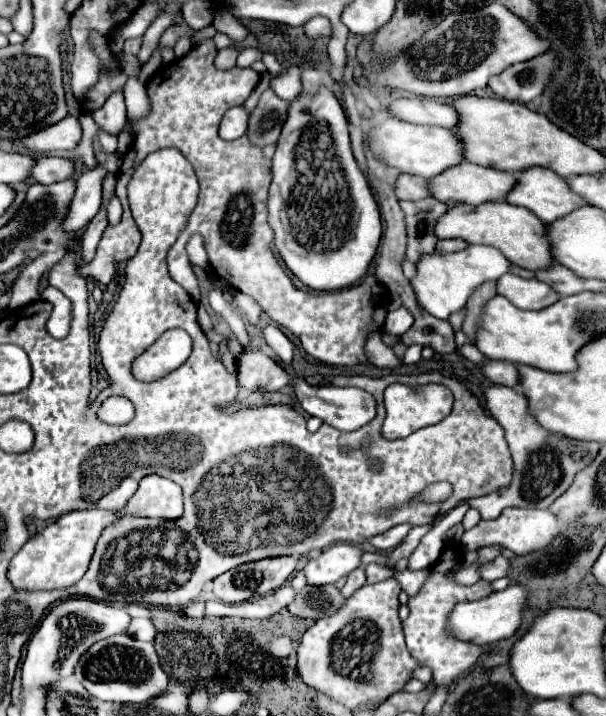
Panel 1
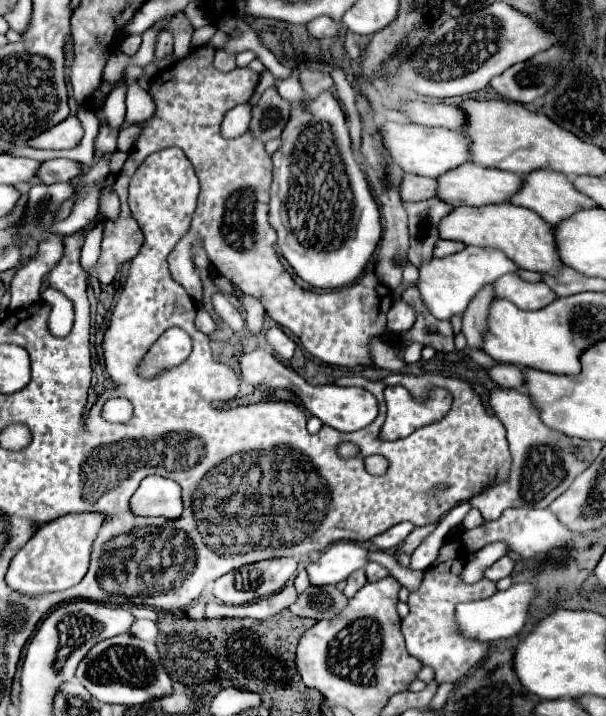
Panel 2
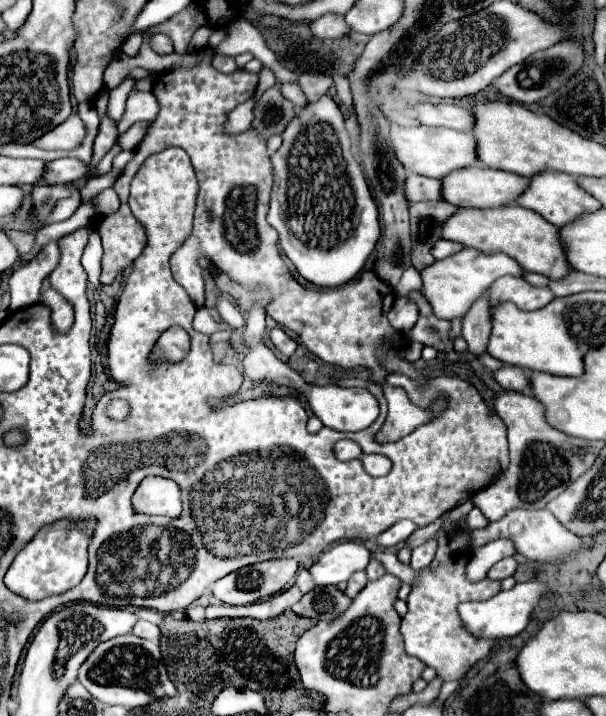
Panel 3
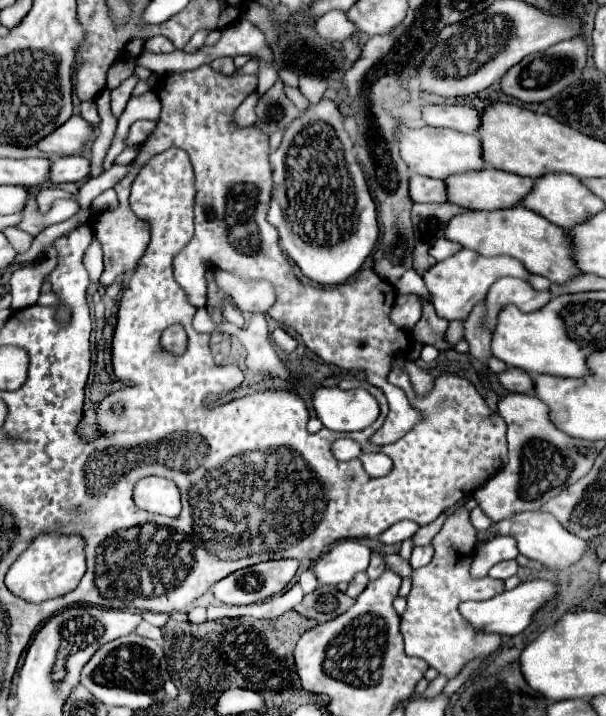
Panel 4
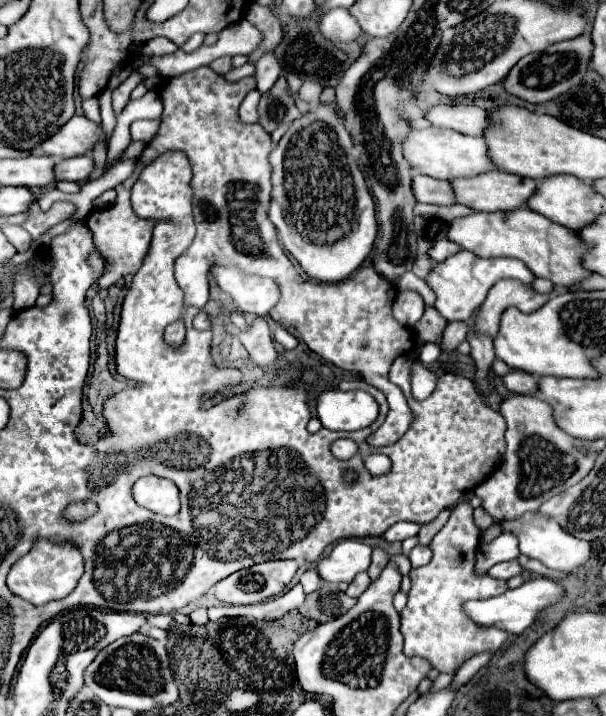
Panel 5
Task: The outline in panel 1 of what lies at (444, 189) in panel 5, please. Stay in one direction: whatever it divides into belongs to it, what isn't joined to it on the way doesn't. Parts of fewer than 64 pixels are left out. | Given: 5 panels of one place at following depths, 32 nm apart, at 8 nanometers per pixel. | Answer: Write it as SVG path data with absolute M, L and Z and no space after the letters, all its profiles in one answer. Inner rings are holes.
M400 174L396 178L396 198L398 200L420 200L428 196L428 180L412 174Z

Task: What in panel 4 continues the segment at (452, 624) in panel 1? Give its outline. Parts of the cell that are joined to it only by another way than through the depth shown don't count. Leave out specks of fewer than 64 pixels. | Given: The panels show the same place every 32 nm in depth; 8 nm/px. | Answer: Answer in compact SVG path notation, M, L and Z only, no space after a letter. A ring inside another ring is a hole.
M530 580L530 582L522 582L518 584L514 590L504 590L502 594L484 600L484 602L464 602L460 604L460 614L464 616L464 620L468 620L468 624L472 624L472 628L476 628L476 632L492 632L492 634L500 634L500 636L516 636L520 634L530 622L534 612L550 598L556 596L556 588L554 584L546 582L546 580Z

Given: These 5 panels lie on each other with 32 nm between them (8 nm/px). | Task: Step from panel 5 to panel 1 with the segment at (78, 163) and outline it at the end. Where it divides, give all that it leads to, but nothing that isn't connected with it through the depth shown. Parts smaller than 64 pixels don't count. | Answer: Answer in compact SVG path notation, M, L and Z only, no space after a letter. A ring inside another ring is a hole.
M40 156L34 160L34 166L30 168L30 180L40 184L54 184L70 178L72 174L74 174L74 164L66 158Z

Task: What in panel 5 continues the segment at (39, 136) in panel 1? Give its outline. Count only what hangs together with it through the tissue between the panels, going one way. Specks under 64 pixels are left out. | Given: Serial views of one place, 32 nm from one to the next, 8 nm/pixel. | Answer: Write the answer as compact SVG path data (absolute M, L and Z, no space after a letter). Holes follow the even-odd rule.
M72 116L56 136L50 136L50 140L44 140L40 144L44 154L56 156L56 158L72 158L82 156L92 150L94 142L100 140L100 128L98 124L86 120L84 116Z

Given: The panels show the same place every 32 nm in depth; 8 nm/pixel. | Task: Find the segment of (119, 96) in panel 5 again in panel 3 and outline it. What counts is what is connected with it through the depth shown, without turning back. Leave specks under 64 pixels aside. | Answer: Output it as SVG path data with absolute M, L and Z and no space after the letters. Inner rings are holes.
M126 78L118 88L114 88L114 90L110 92L106 114L108 114L108 118L112 118L116 124L118 124L118 122L122 120L122 116L124 116L126 96L128 96L128 90L132 88L132 84L134 84L134 80L128 80L128 78Z

